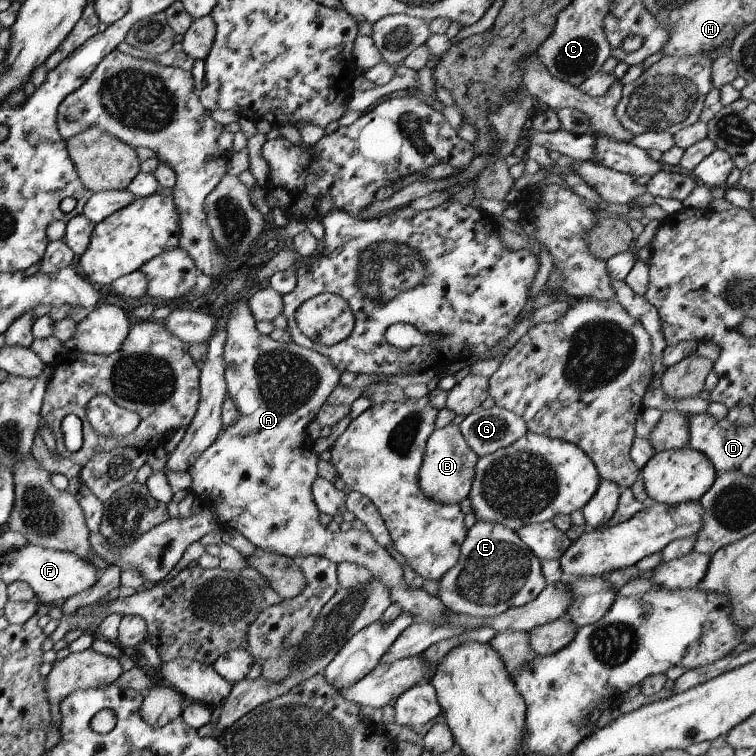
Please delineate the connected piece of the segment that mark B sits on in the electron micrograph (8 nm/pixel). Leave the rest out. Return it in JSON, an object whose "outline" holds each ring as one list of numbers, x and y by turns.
{"outline":[[449,423,440,429,435,429,427,437,421,466,419,466,418,483,423,496,439,504,459,504,468,497,475,464,478,456,467,446,459,432,459,427]]}

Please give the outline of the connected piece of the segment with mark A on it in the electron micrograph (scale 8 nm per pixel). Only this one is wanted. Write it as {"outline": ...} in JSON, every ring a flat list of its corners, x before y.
{"outline":[[237,300,234,304,234,306,228,306,227,311,229,314,225,313,221,321,226,336,223,344,223,378,226,384,227,395,235,403,235,408,239,412,239,420,237,420,233,426,225,427,225,430,217,435,215,442,212,442,211,446,203,450,195,459,195,462,186,470,191,476,189,491,200,500,203,508,207,508,215,514,216,524,219,528,225,531,235,530,235,532,239,532,239,534,242,534,253,546,284,557,289,557,297,562,303,558,303,556,313,555,327,558,327,560,330,560,333,564,340,562,357,564,357,566,366,568,375,580,379,580,379,582,389,590,389,600,391,600,391,604,399,606,402,613,407,612,407,614,411,614,411,616,413,616,413,623,427,622,427,624,439,624,439,622,443,622,447,610,445,606,441,604,441,601,436,596,427,594,421,587,409,588,409,586,405,584,405,580,403,580,402,567,384,548,381,548,379,544,375,544,373,536,367,532,367,529,363,528,357,530,356,528,350,528,344,532,339,531,332,533,327,530,326,526,319,524,319,520,317,519,319,512,313,502,310,490,311,484,313,484,313,481,317,478,316,465,318,457,312,452,312,443,305,437,305,428,307,428,307,424,309,424,311,420,315,419,319,408,324,404,327,396,329,396,334,387,338,385,340,376,339,370,335,370,327,358,314,350,301,347,293,341,288,343,275,342,272,338,269,338,269,335,261,334,255,329,255,320,251,316,247,304,240,300]]}

